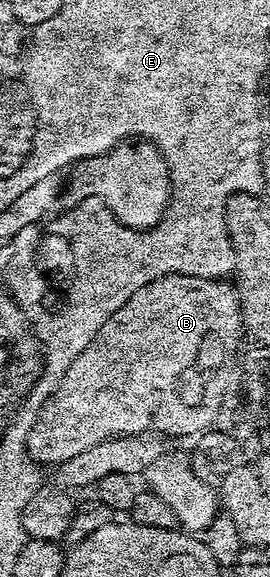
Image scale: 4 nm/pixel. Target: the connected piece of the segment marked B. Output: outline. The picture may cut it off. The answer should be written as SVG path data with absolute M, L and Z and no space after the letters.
M173 271L165 277L154 277L150 283L138 287L138 291L128 294L126 303L98 327L98 335L90 339L86 351L70 363L64 378L58 383L58 387L48 397L48 402L35 414L32 429L26 435L28 438L28 455L33 461L41 466L58 467L74 455L82 455L82 451L90 451L92 447L98 447L103 441L112 441L115 437L135 437L137 435L163 435L168 437L191 437L211 430L217 423L216 416L220 413L220 408L224 405L224 396L228 393L228 380L232 377L232 360L236 357L236 348L240 345L240 333L245 332L244 319L240 316L240 300L236 294L236 286L228 279L202 279L201 277L191 277Z

